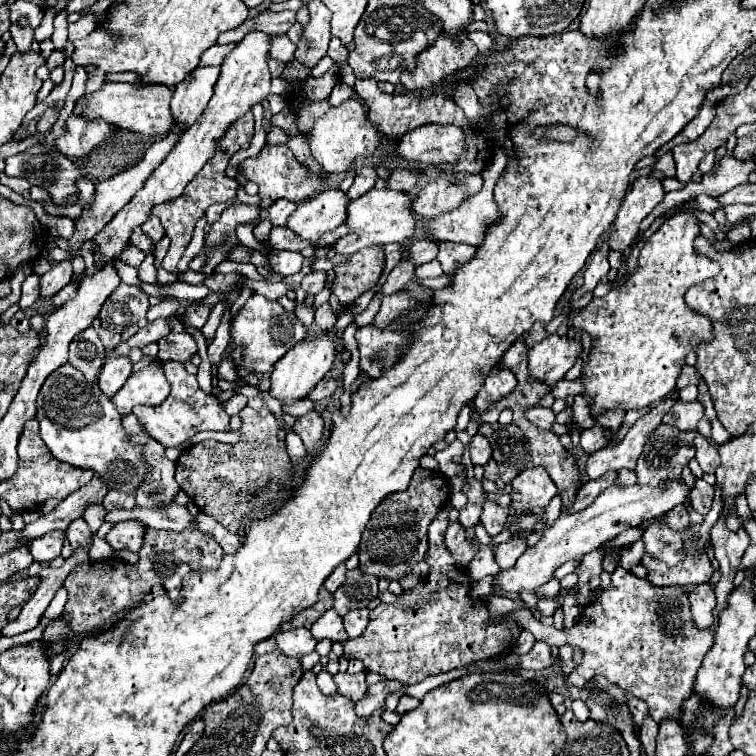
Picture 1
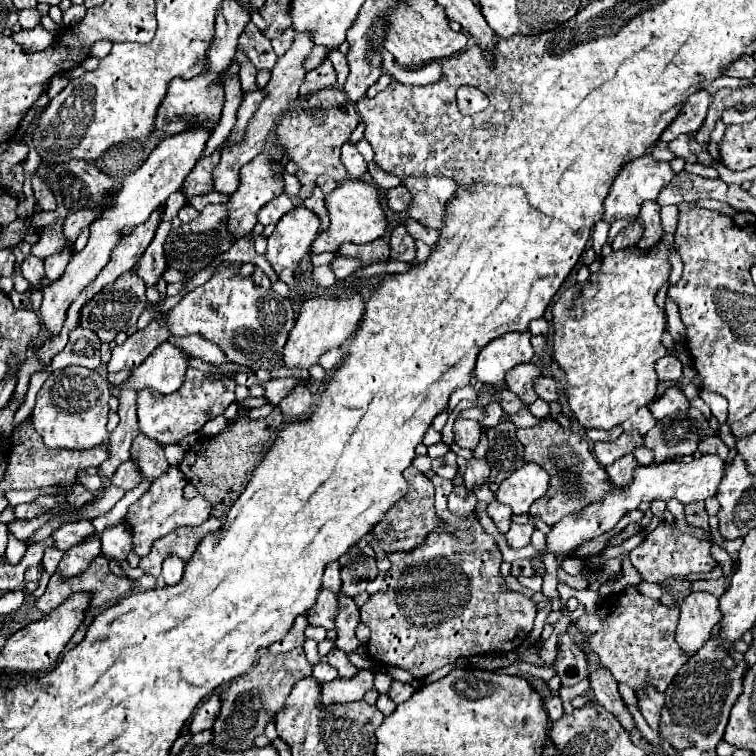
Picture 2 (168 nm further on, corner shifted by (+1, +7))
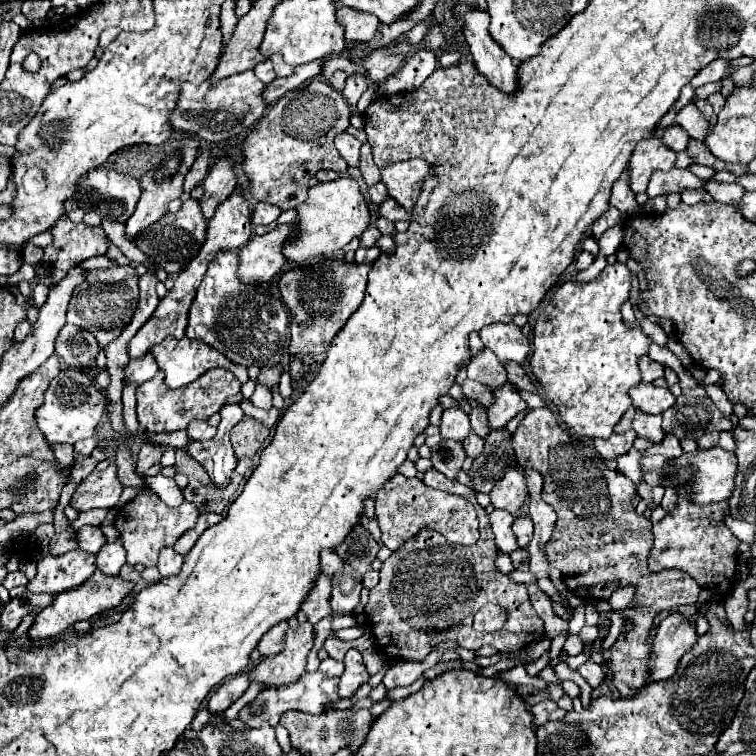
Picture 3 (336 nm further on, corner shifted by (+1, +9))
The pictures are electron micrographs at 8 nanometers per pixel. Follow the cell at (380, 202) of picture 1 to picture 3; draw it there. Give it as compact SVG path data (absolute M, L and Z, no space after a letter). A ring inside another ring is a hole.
M341 176L333 182L319 182L317 186L311 186L307 200L299 204L295 212L297 234L289 238L289 242L285 242L283 246L283 256L291 262L305 262L309 258L341 250L345 244L351 242L351 238L361 236L365 228L371 224L367 202L359 192L359 184L349 176Z

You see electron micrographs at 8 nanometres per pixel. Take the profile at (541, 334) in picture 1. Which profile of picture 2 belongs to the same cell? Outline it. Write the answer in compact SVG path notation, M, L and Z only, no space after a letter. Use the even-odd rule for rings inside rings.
M513 332L491 340L491 344L487 344L477 356L473 372L475 378L483 384L501 384L513 366L533 358L535 352L529 344L529 338L531 332Z

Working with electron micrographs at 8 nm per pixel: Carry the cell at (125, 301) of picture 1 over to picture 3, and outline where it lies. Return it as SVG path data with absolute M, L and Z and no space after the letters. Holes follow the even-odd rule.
M131 266L87 270L85 286L91 288L71 298L67 310L67 322L89 330L97 338L99 348L105 348L109 342L113 342L113 338L117 338L117 334L121 334L121 330L129 324L129 318L133 318L133 310L137 308L137 294L139 294L137 282L139 276Z

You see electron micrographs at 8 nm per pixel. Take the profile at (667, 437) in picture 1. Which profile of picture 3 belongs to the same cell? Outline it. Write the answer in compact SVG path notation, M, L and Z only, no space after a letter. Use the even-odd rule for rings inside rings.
M679 396L677 402L669 410L665 410L665 414L663 414L663 430L673 432L679 440L687 438L687 434L691 440L699 440L707 432L719 432L719 430L731 430L731 428L733 428L731 420L707 396L705 398Z

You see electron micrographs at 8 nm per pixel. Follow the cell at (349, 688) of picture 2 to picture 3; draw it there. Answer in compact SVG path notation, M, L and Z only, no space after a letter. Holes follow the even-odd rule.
M305 672L297 682L293 684L285 684L279 688L265 688L259 692L259 696L245 704L239 712L239 720L245 722L249 728L257 728L263 722L269 722L271 726L279 724L279 718L287 712L287 710L301 710L307 714L321 714L323 704L327 702L335 702L337 698L337 682L339 678L329 678L329 676L321 676L321 672Z

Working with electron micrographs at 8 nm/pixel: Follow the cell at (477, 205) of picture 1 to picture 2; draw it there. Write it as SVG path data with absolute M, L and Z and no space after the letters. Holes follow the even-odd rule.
M407 178L403 184L413 192L413 208L409 214L419 224L441 230L445 226L445 210L451 198L457 194L457 182L451 178Z

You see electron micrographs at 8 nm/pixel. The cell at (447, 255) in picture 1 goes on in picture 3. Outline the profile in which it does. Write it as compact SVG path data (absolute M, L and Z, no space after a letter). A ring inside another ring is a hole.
M385 198L385 202L381 202L381 206L379 206L379 212L381 212L381 216L385 216L389 220L401 220L401 218L411 220L411 214L407 210L403 210L403 206L397 204L393 198Z

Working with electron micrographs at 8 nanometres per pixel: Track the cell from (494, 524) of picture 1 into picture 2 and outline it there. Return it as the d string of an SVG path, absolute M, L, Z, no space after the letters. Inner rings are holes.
M495 500L495 502L491 502L487 506L487 514L489 514L489 518L493 518L493 522L495 522L495 526L499 528L501 534L505 534L509 530L513 512L511 512L511 508L507 504L501 504L501 502Z

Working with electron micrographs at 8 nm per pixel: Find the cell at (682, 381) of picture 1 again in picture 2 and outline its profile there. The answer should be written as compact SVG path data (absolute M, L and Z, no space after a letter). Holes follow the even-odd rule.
M667 354L665 358L661 358L659 362L657 362L657 374L659 374L659 380L669 380L669 382L677 382L679 378L681 378L681 362L675 358L675 356L671 356L671 354Z

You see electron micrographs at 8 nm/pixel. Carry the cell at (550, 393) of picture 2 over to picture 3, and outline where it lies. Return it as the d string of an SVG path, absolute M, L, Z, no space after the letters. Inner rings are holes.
M507 362L505 364L505 372L507 372L507 382L519 390L527 390L533 392L537 390L537 386L533 384L533 380L525 374L525 370L517 364L517 362Z

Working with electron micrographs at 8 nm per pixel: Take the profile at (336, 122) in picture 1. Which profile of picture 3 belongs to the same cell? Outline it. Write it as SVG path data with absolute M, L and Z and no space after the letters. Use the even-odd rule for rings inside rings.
M311 80L307 86L281 96L251 130L241 148L241 164L249 178L251 194L259 202L289 210L305 202L309 178L319 170L335 170L339 176L345 176L347 162L335 150L333 138L349 126L349 112L342 94L325 80Z

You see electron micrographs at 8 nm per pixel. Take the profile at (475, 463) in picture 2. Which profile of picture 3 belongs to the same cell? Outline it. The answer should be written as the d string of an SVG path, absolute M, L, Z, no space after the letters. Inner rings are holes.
M471 430L469 436L463 440L463 446L465 446L467 456L477 458L477 454L481 454L481 450L483 450L483 438Z

